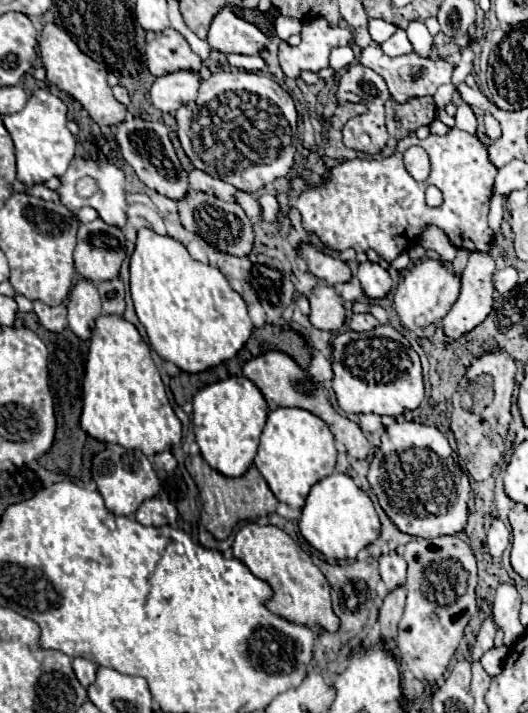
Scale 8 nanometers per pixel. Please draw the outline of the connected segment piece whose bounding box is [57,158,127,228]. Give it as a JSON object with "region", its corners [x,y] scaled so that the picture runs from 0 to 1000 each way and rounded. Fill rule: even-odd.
{"region":[[[142,222],[142,224],[131,230],[127,244],[116,247],[116,264],[112,264],[108,269],[112,269],[112,275],[116,275],[116,283],[119,283],[131,295],[146,297],[146,295],[157,292],[157,289],[176,289],[176,292],[188,297],[191,309],[199,309],[203,314],[214,314],[214,317],[222,317],[222,320],[233,320],[233,317],[237,317],[237,309],[241,309],[241,303],[237,303],[237,297],[241,297],[241,283],[237,283],[237,247],[233,247],[233,241],[229,241],[222,233],[199,230],[199,227],[176,227],[176,224]],[[157,247],[176,247],[176,250],[188,255],[188,266],[184,266],[172,278],[150,278],[146,269],[142,269],[142,255],[146,255],[150,250],[157,250]]]}

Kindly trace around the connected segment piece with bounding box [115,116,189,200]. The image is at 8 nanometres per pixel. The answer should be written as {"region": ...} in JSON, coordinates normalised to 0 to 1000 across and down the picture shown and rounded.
{"region":[[[241,163],[241,168],[218,180],[218,188],[237,227],[256,238],[256,244],[278,264],[290,264],[324,281],[347,281],[347,275],[354,275],[354,241],[343,236],[343,227],[320,196],[320,182],[313,174],[275,171],[267,165]]]}

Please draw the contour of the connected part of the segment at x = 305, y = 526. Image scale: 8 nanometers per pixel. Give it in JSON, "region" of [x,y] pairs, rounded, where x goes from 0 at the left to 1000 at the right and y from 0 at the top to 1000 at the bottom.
{"region":[[[631,662],[589,684],[570,718],[566,743],[597,771],[616,777],[616,783],[669,785],[680,771],[718,755],[722,732],[703,698],[676,684],[657,665]]]}

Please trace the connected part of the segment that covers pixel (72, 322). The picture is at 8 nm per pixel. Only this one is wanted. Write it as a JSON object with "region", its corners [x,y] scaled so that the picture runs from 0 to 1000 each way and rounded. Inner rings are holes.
{"region":[[[153,393],[134,407],[127,432],[131,432],[131,443],[127,443],[131,463],[153,477],[169,477],[180,460],[180,449],[195,440],[184,404],[169,393]]]}

